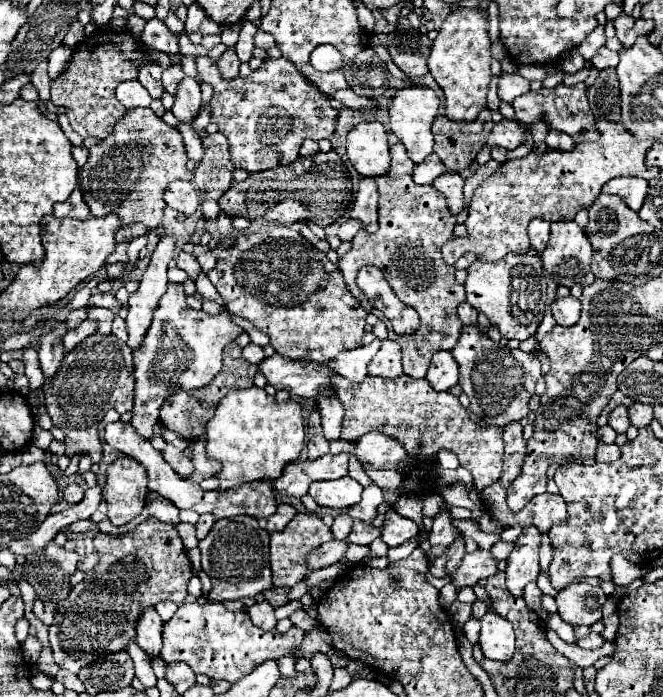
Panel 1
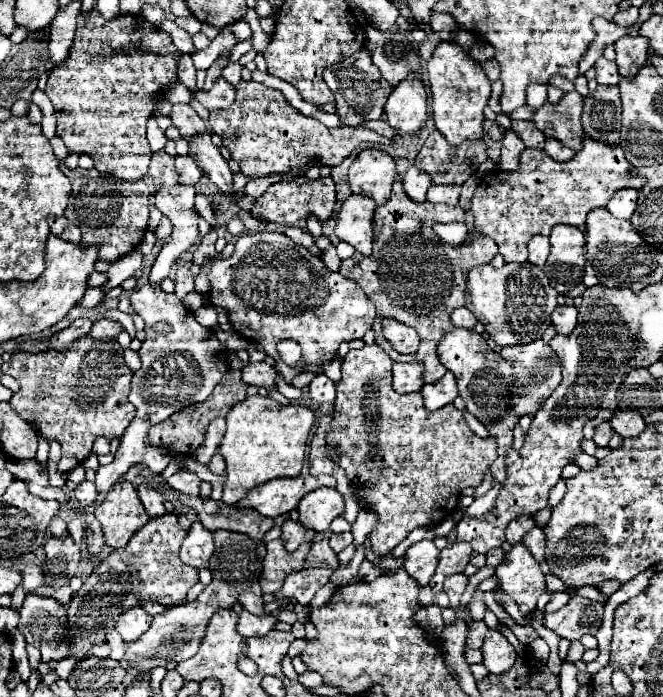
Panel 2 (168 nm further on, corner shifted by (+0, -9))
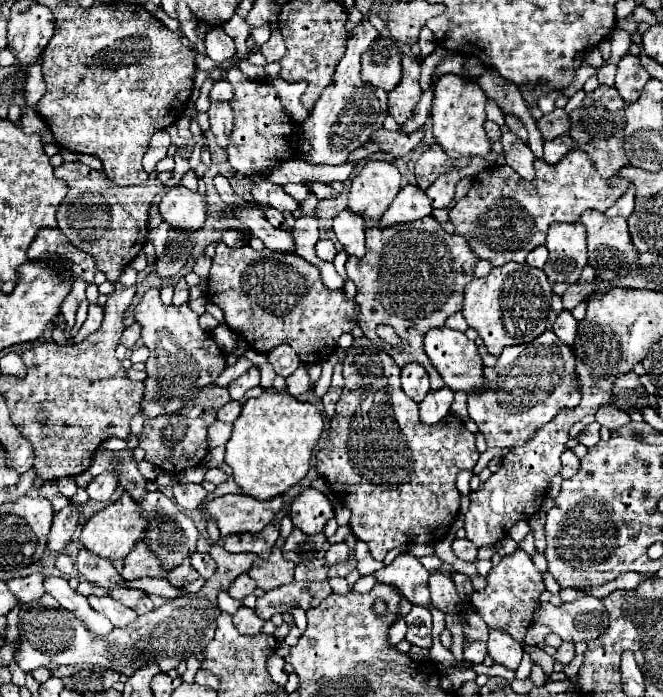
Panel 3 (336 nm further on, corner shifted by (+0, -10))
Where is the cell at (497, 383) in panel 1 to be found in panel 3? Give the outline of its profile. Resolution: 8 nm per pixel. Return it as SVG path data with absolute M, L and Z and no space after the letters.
M436 328L430 330L424 336L424 352L430 358L432 366L438 370L438 374L442 376L444 384L450 390L462 390L462 392L474 392L480 390L484 386L484 378L482 378L482 358L480 352L476 348L476 344L472 340L466 338L466 334L452 330L452 328Z

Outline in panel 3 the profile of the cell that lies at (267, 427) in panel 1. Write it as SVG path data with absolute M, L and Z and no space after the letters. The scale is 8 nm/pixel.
M264 390L260 398L246 400L240 416L234 422L232 436L226 444L226 464L234 470L234 480L240 484L246 496L256 500L270 500L274 496L284 494L288 488L298 484L310 470L310 460L324 430L324 420L320 410L314 404L300 402L286 392Z

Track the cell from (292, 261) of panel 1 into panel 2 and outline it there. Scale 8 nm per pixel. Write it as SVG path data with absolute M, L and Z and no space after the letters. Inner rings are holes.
M282 231L238 237L232 257L216 261L208 279L212 285L208 301L228 311L232 327L242 337L264 345L266 355L276 361L276 369L286 383L292 383L292 379L302 373L304 365L320 367L332 361L342 343L362 339L376 317L374 303L356 283L330 271L320 257L296 245ZM278 339L294 339L302 345L300 367L282 363L276 351Z

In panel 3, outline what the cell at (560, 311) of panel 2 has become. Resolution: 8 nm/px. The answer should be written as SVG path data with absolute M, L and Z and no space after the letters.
M562 310L562 312L556 316L554 324L552 324L552 332L554 332L554 334L560 338L560 342L564 342L566 346L572 346L572 344L574 344L574 340L576 340L576 328L578 328L578 324L576 324L574 316L572 316L568 310Z

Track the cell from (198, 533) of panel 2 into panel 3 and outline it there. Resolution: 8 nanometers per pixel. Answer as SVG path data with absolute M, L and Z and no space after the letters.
M194 552L192 554L192 566L198 570L198 574L204 578L204 580L208 580L212 574L214 574L214 562L210 560L210 556L208 554L200 554L200 552Z

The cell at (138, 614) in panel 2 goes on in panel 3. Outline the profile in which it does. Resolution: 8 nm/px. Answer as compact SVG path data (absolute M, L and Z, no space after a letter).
M92 594L92 596L88 596L88 604L94 610L106 614L114 626L126 626L126 624L134 622L136 616L138 616L134 610L126 608L124 604L120 604L118 600L114 600L110 596L94 596Z

